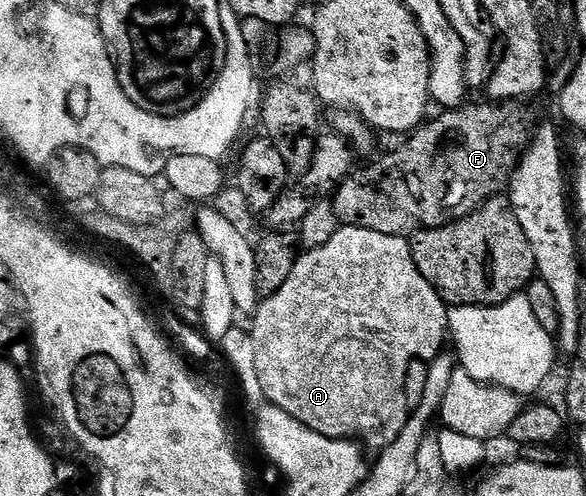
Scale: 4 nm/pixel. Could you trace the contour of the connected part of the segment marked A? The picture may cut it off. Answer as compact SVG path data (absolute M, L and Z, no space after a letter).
M338 226L335 237L331 237L327 245L317 247L314 251L305 251L298 258L295 269L291 269L291 277L287 277L287 282L283 284L283 289L279 289L279 293L264 296L258 302L257 310L251 319L253 322L251 334L255 345L255 370L259 375L265 398L272 406L291 413L295 421L299 421L315 433L323 433L323 437L360 440L366 448L382 449L391 445L399 437L399 433L407 425L411 412L404 393L408 367L417 360L430 361L436 358L446 346L449 335L449 307L440 293L429 284L427 277L419 273L409 245L410 240L400 235Z

